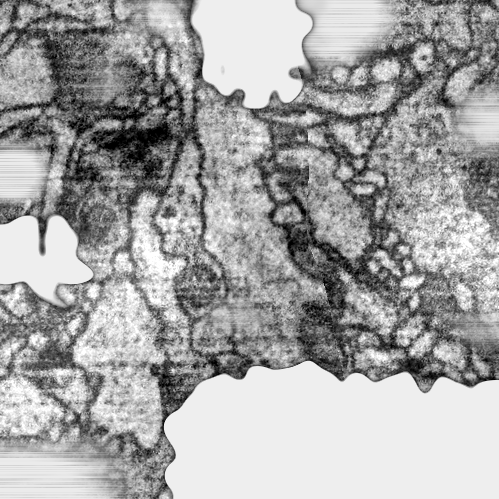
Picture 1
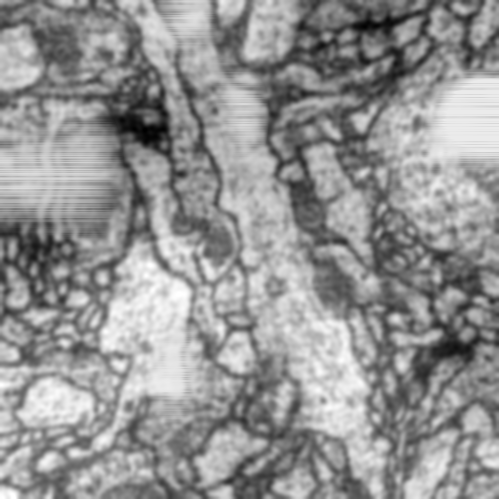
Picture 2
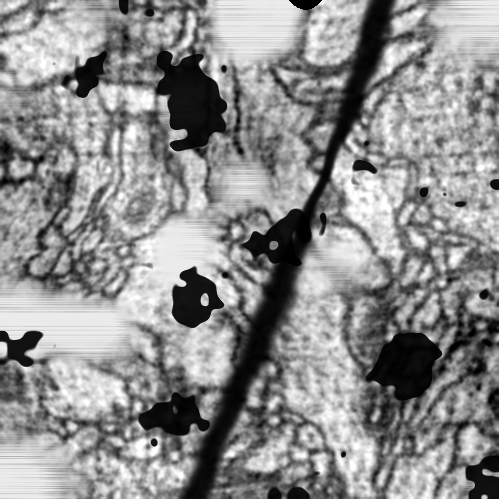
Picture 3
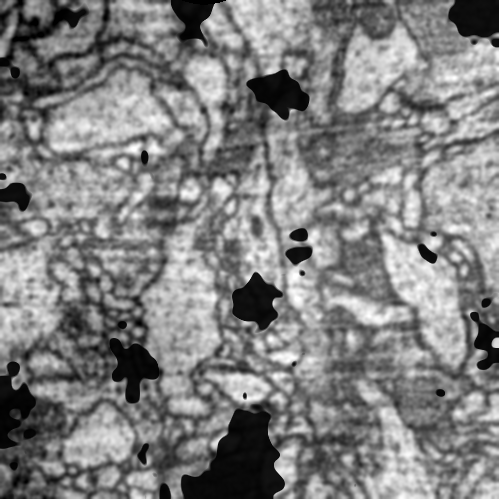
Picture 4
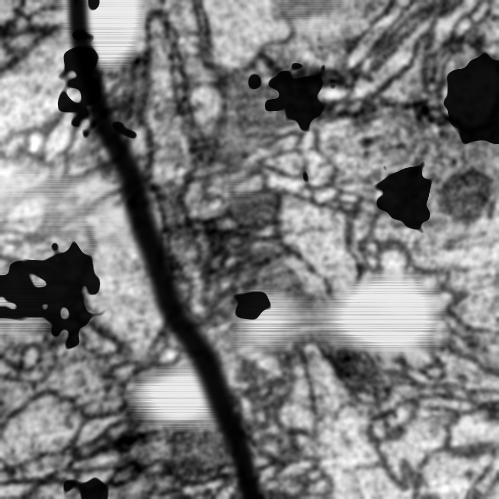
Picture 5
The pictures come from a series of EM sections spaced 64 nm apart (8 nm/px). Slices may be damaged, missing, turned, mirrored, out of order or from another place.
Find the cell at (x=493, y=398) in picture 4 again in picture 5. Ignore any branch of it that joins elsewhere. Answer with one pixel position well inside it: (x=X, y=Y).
(x=415, y=355)

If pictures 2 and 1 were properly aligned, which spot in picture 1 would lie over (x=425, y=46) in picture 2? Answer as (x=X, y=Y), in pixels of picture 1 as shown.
(x=415, y=84)

